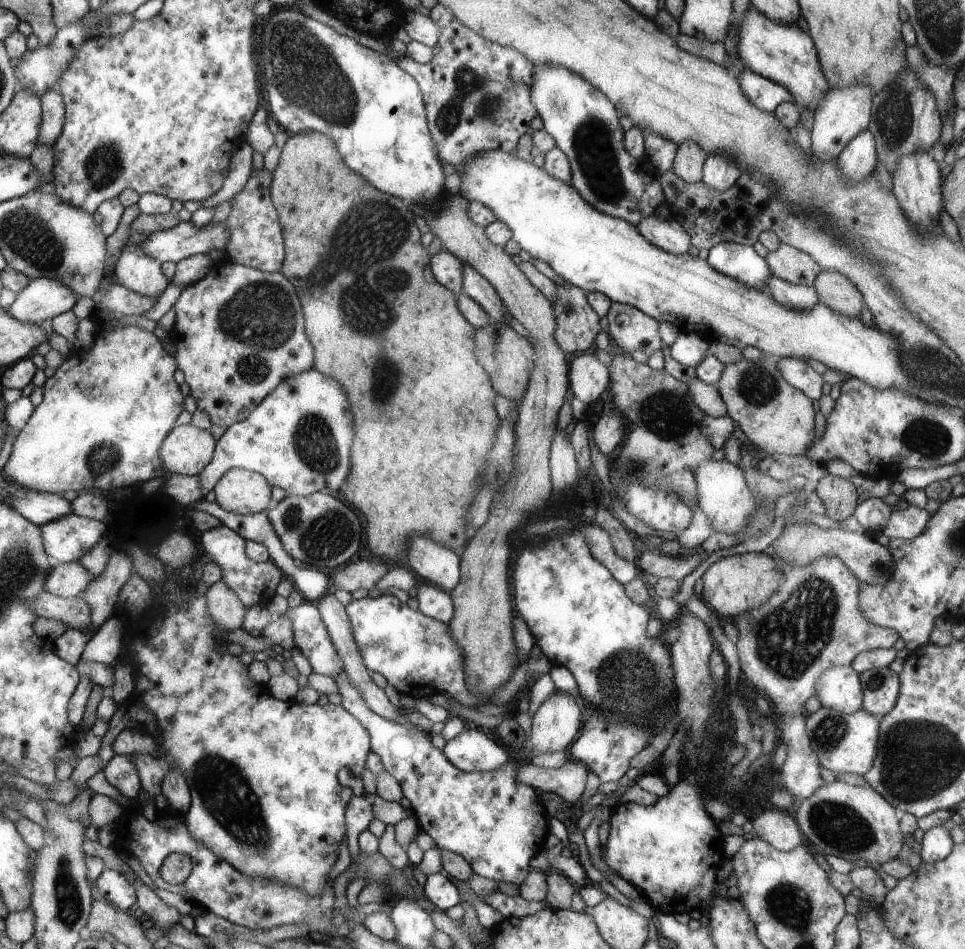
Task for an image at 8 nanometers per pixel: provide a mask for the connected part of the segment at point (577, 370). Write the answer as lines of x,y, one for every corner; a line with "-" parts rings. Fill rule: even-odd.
591,351
578,356
569,364
570,396
579,398
586,405
600,398
610,386
609,368

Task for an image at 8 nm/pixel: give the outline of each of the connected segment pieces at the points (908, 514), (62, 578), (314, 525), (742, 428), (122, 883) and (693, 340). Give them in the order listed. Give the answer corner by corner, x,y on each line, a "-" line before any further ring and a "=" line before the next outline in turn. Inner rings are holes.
910,505
905,510
894,510
883,534
888,538
912,539
924,532
931,514
925,509
=
78,562
57,563
46,576
46,592
62,598
76,597
95,576
=
318,491
310,496
286,495
266,511
284,550
294,560
333,572
348,562
360,548
360,522
356,514
336,498
=
766,355
758,362
742,357
734,364
725,364
715,386
726,405
727,415
737,424
739,435
755,454
802,456
814,443
814,404
782,376
778,360
778,357
=
104,868
95,882
98,892
118,910
128,910
137,902
137,889
124,874
=
680,332
678,338
676,338
676,342
669,347
670,356
676,362
680,362
686,368
697,367
706,358
706,355
708,355
710,342
698,333

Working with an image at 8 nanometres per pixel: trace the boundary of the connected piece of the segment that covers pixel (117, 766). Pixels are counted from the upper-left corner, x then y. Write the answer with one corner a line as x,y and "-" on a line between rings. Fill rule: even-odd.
115,754
102,769
106,780
127,798
138,798
141,777
130,755

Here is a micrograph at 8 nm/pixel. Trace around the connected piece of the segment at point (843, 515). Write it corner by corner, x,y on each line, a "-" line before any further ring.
831,473
817,481
815,493
826,508
826,515
833,521
840,522
854,515
858,504
858,492
854,484
846,478
836,478

